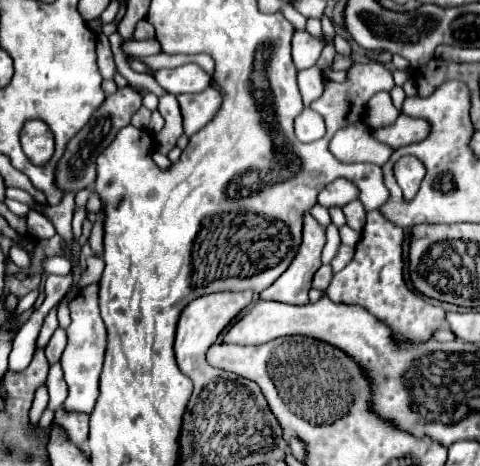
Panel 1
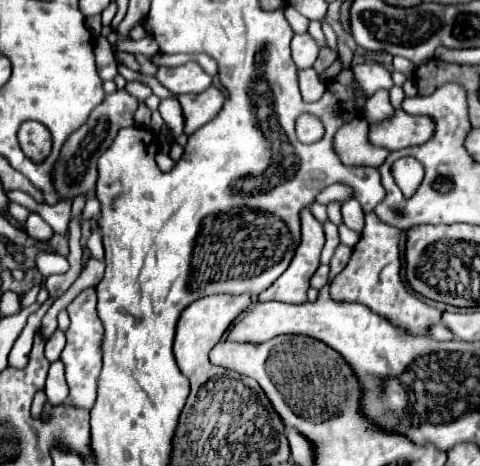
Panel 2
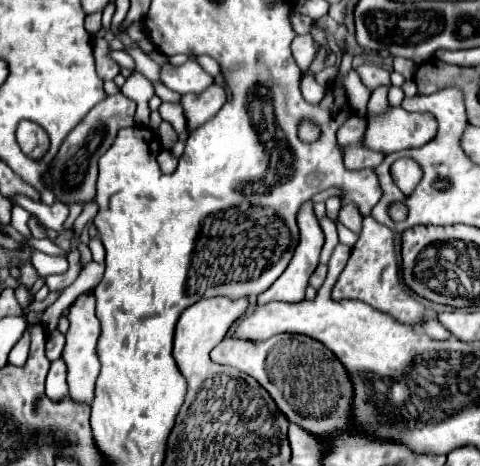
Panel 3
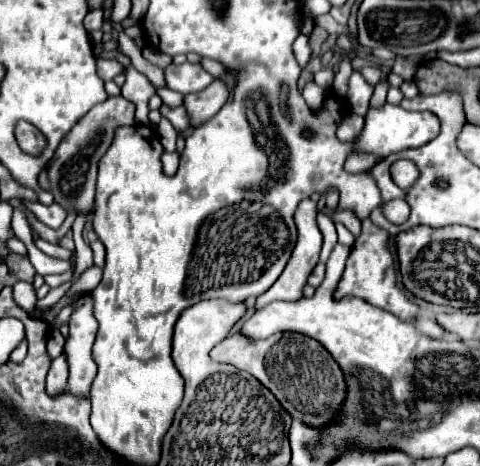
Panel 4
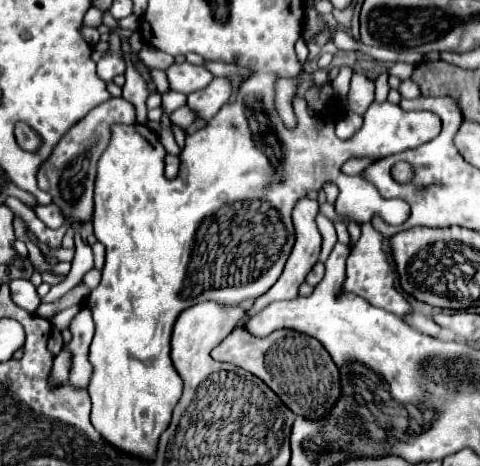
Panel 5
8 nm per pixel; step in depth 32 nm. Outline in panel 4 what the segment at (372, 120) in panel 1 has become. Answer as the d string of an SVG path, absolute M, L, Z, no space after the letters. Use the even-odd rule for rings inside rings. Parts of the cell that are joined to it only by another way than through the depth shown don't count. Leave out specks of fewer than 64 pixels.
M380 82L376 88L374 88L374 94L372 94L372 100L370 100L370 108L380 108L386 104L386 92L388 92L388 84L386 82Z

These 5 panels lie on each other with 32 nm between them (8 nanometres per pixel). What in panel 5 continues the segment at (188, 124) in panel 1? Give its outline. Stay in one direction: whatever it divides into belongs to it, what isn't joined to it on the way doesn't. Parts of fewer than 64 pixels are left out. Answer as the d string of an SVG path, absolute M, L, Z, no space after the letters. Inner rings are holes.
M214 78L204 90L192 92L186 106L198 114L200 120L210 120L232 96L232 86L228 78Z

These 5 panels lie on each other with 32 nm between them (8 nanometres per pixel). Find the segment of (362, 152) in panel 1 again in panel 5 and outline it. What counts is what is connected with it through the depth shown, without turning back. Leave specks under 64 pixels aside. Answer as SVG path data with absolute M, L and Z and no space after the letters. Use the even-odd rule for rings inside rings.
M348 112L348 114L344 114L344 116L338 120L338 124L336 124L336 136L338 136L340 140L348 140L348 138L352 138L360 128L362 128L362 116L360 116L360 114L354 114L354 112ZM352 158L348 162L344 162L342 166L342 172L350 174L350 176L356 176L356 174L362 174L374 160L370 158Z

